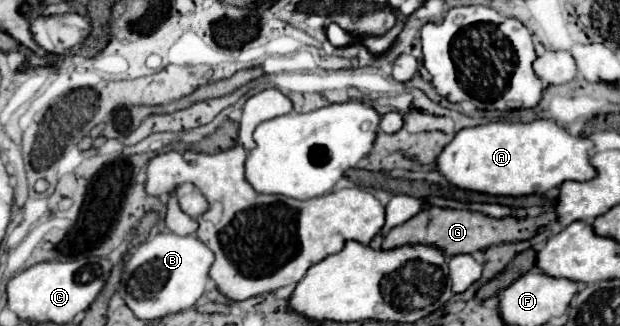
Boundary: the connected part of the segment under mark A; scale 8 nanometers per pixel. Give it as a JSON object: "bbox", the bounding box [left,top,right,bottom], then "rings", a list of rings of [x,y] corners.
{"bbox":[437,118,597,196],"rings":[[[537,118],[527,124],[491,122],[475,128],[463,128],[439,154],[437,172],[463,190],[493,196],[545,194],[549,188],[561,186],[567,180],[593,180],[597,176],[589,156],[593,146],[593,140],[573,136],[545,118]]]}

